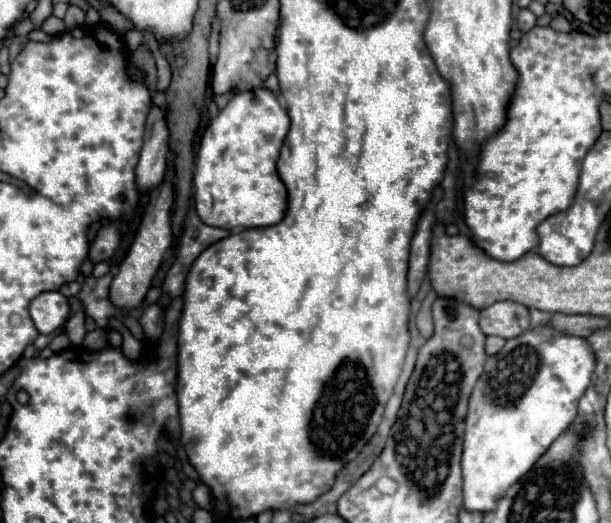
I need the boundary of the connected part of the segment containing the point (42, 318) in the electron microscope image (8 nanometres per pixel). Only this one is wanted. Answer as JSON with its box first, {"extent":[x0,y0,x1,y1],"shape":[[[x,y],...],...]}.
{"extent":[29,292,69,334],"shape":[[[41,292],[31,300],[29,314],[41,334],[53,334],[67,322],[69,304],[61,292]]]}

